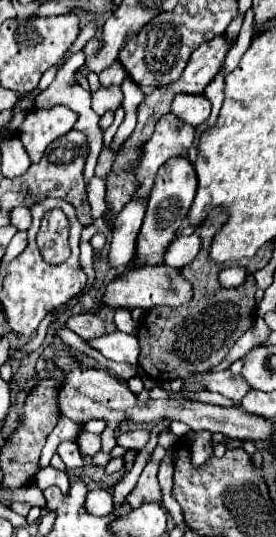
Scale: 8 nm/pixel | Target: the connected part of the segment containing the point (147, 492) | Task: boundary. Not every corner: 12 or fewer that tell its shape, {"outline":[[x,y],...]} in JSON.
{"outline":[[157,445],[135,489],[127,495],[131,507],[161,501],[157,465],[165,449]]}

